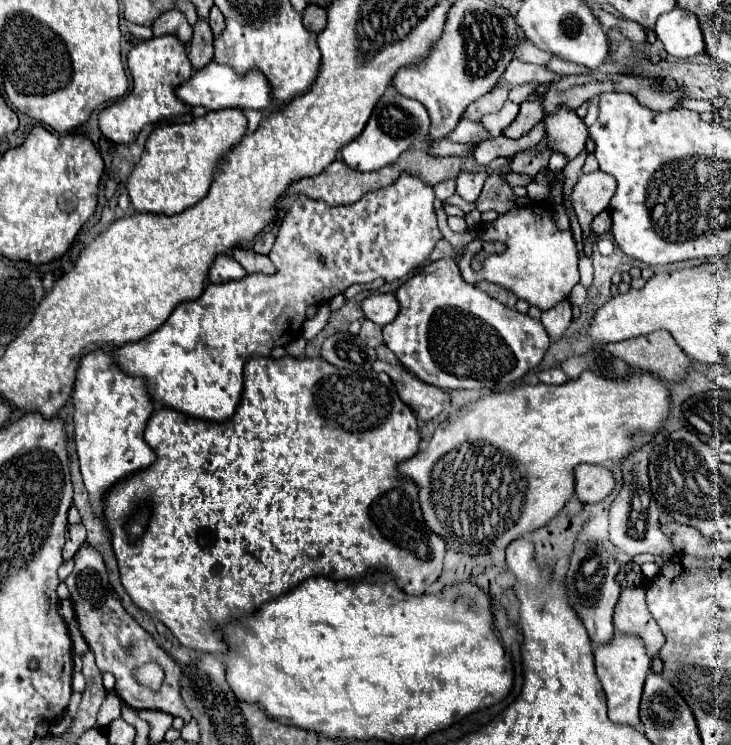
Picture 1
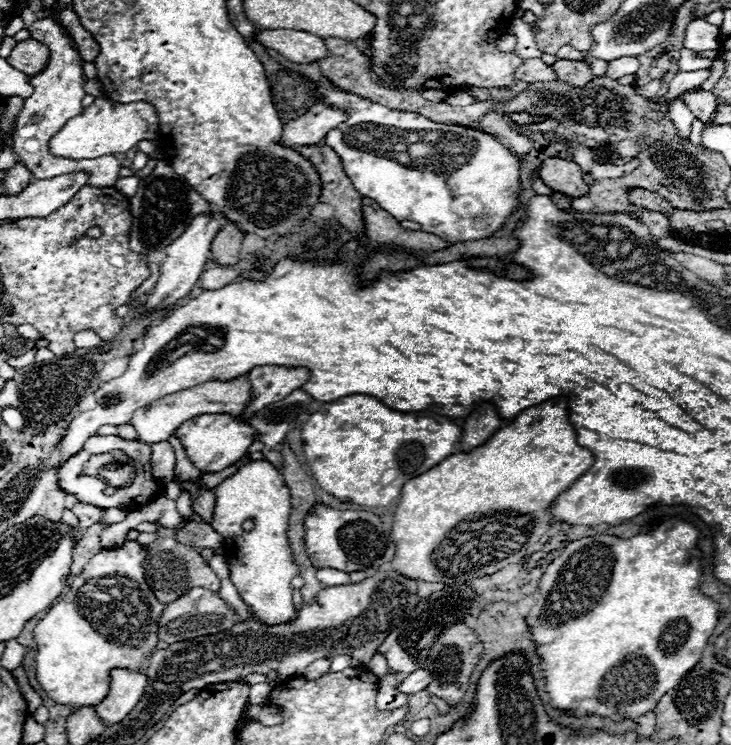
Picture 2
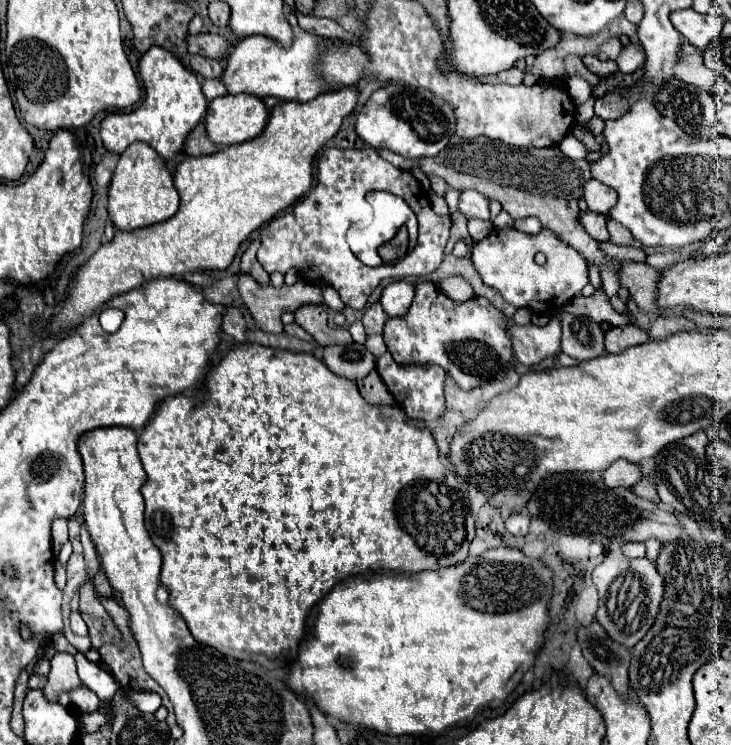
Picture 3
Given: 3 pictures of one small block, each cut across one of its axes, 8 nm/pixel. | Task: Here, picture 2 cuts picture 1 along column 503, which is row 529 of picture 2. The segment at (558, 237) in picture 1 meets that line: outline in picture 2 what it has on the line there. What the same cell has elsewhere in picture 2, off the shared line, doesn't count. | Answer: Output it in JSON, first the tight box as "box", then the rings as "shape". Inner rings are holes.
{"box":[210,460,298,624],"shape":[[[266,460],[250,462],[224,480],[214,494],[216,506],[214,520],[210,524],[220,536],[224,536],[224,556],[230,566],[230,580],[240,598],[266,624],[292,620],[296,616],[296,606],[292,604],[290,580],[298,576],[298,568],[292,560],[292,550],[286,538],[292,502],[278,468]],[[246,518],[254,518],[256,522],[254,530],[250,532],[242,530],[242,522]]]}

